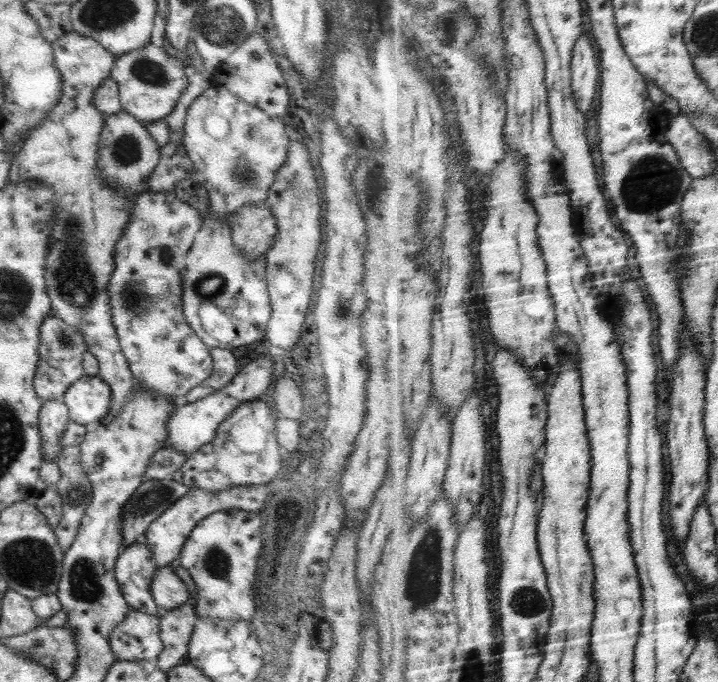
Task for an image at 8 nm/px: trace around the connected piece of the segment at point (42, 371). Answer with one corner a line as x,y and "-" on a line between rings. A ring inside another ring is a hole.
51,314
41,324
40,330
39,363
33,378
34,390
43,401
63,398
66,389
85,374
83,355
87,352
86,342
76,327
63,323

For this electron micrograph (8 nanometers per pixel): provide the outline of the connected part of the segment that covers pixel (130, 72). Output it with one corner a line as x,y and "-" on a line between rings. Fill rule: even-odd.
149,43
113,58
109,76
118,83
121,109
143,123
166,119
178,102
178,98
188,88
182,61
172,57
163,48

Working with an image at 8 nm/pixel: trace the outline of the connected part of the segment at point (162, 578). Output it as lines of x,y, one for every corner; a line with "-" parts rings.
172,566
158,568
152,577
151,593
161,611
184,604
189,598
188,587

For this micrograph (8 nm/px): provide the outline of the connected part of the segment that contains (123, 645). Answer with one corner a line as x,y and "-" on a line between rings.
131,609
112,630
109,643
118,660
156,660
162,652
160,613
146,614

